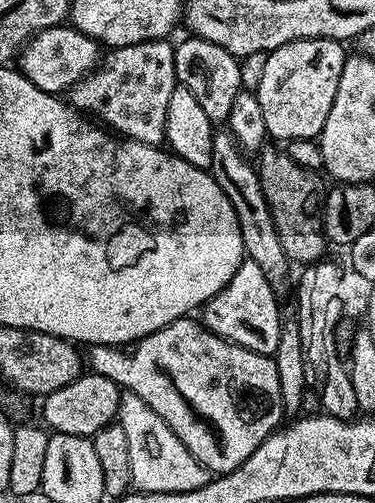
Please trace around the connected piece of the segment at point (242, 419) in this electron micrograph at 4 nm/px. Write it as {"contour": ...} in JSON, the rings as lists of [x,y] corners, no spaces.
{"contour":[[[185,317],[174,321],[170,325],[158,329],[158,333],[150,333],[131,349],[125,349],[123,346],[89,346],[86,351],[86,363],[90,368],[91,374],[110,377],[110,381],[114,381],[124,391],[129,391],[138,397],[142,397],[142,401],[146,401],[146,405],[150,405],[150,409],[154,409],[154,413],[158,413],[158,417],[162,417],[162,421],[166,421],[166,425],[170,425],[170,429],[178,437],[178,441],[182,441],[182,445],[186,445],[186,449],[190,449],[193,457],[209,473],[225,475],[234,469],[238,469],[238,465],[242,465],[246,461],[246,457],[250,457],[250,453],[254,453],[254,449],[258,449],[258,445],[262,445],[264,438],[281,426],[282,420],[280,418],[285,418],[286,415],[284,402],[282,401],[282,385],[278,385],[278,369],[276,368],[276,360],[273,356],[254,353],[242,345],[234,345],[230,341],[226,341],[222,337],[215,335],[212,331],[209,331],[203,322],[196,320],[195,323],[194,320],[195,318]]]}

